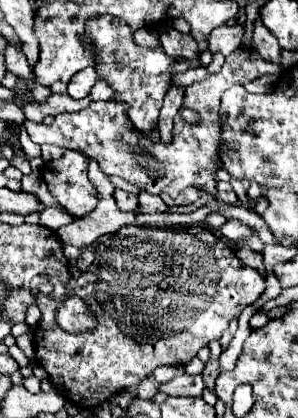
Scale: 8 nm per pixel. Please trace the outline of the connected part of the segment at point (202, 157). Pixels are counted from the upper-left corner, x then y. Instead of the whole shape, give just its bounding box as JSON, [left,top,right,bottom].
[24,46,280,198]

